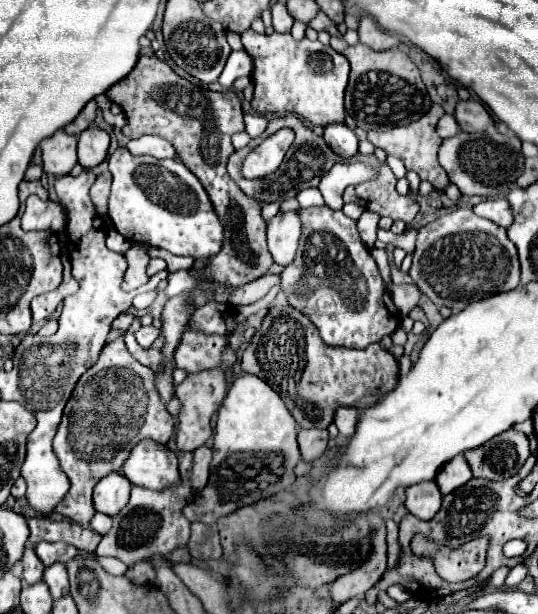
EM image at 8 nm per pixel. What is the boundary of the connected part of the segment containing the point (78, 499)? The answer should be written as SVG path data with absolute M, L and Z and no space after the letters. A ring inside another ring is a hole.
M122 337L106 343L100 359L80 377L64 407L62 423L54 437L54 453L72 483L68 495L56 507L58 513L82 527L90 527L92 515L96 513L92 503L92 489L96 483L102 477L120 471L132 447L142 439L154 439L168 445L174 437L174 417L166 411L166 405L156 391L154 377L156 373L152 369L130 355ZM108 385L114 385L114 393L110 393Z

